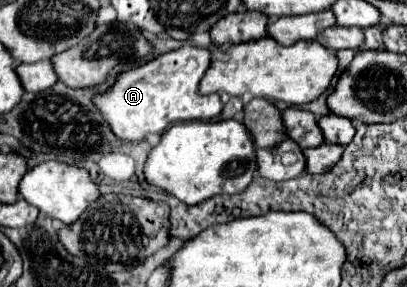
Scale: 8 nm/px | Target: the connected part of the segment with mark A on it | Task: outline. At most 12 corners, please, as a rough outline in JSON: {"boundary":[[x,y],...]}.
{"boundary":[[182,46],[94,98],[122,140],[216,118],[210,50]]}

